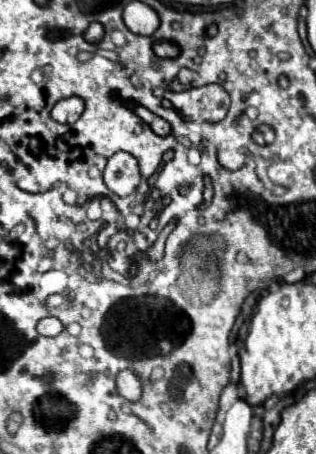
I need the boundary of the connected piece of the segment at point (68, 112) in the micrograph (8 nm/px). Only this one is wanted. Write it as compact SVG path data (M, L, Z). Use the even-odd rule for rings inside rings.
M68 97L62 103L54 105L54 119L60 123L74 123L84 111L84 99L82 97Z

